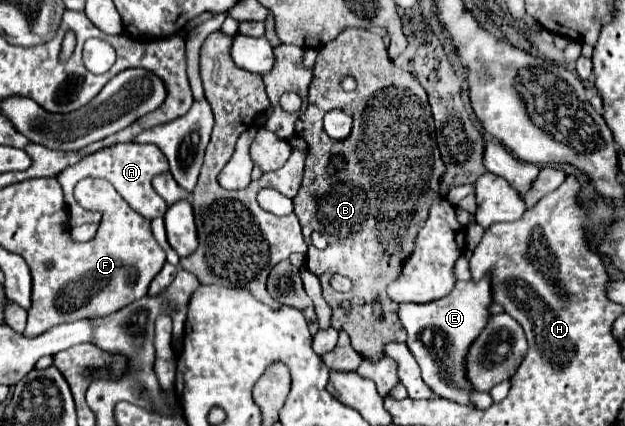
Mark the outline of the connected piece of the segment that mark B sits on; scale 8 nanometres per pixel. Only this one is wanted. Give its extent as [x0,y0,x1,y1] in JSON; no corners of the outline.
[292,28,444,360]

